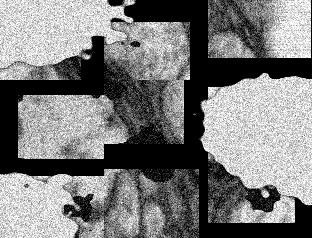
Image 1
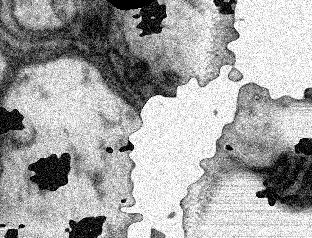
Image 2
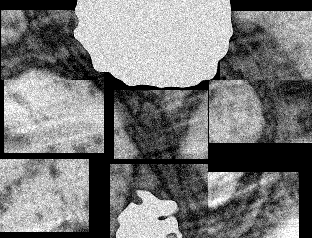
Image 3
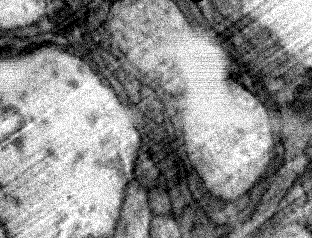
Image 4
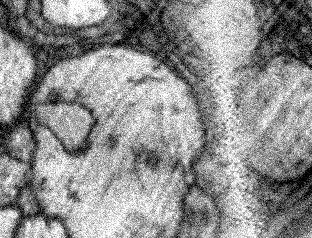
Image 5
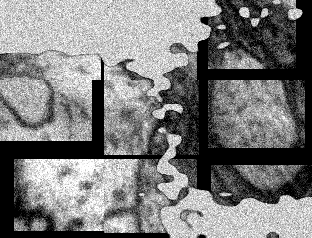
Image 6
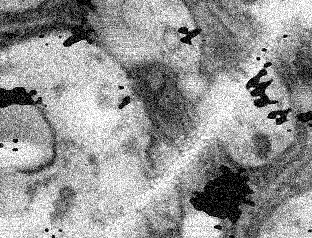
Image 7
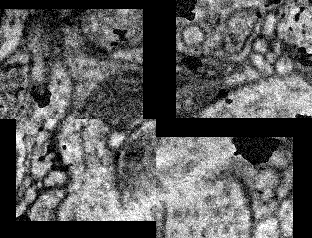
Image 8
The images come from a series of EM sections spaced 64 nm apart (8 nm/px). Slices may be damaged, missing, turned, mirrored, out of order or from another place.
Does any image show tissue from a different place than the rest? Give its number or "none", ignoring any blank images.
8

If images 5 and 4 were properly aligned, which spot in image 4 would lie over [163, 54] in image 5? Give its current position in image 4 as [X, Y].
[89, 54]

